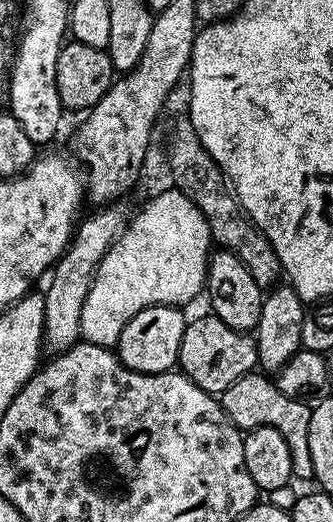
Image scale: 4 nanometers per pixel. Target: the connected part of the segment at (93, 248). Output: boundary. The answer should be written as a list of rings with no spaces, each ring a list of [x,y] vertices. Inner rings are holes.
[[[109,203],[98,208],[91,217],[82,220],[76,226],[69,242],[69,248],[62,253],[56,265],[52,266],[48,274],[49,286],[43,289],[45,307],[43,309],[43,331],[41,340],[46,354],[56,355],[66,353],[70,347],[78,344],[81,337],[81,316],[83,303],[87,303],[87,291],[97,273],[103,255],[113,246],[114,241],[128,227],[131,220],[130,210],[124,209],[124,204]]]

